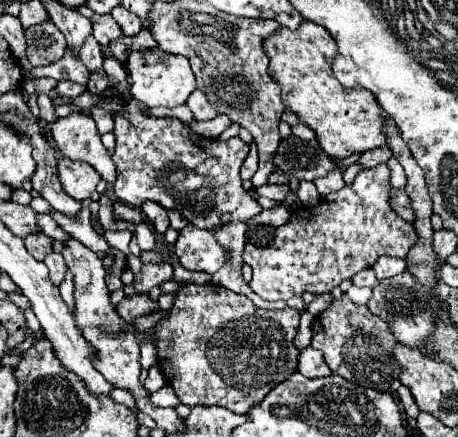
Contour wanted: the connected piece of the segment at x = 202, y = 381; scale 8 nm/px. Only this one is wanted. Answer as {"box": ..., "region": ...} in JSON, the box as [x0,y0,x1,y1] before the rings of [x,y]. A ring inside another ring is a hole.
{"box":[152,283,300,413],"region":[[[206,283],[206,285],[188,285],[184,287],[182,291],[178,291],[176,295],[176,301],[174,301],[174,307],[170,311],[170,317],[160,323],[160,331],[158,327],[154,329],[152,333],[152,343],[156,347],[156,357],[158,357],[158,349],[164,349],[164,353],[160,353],[160,371],[162,375],[166,377],[166,381],[170,383],[170,387],[174,389],[174,393],[178,395],[178,399],[186,405],[220,405],[224,409],[230,409],[234,413],[248,413],[256,403],[260,403],[278,383],[286,381],[294,371],[296,371],[296,365],[298,365],[298,357],[300,357],[300,349],[294,347],[294,337],[298,333],[298,323],[300,323],[300,313],[296,309],[282,309],[282,311],[264,311],[264,309],[258,309],[248,297],[244,295],[238,295],[234,291],[228,291],[220,285],[214,285],[214,283]]]}

